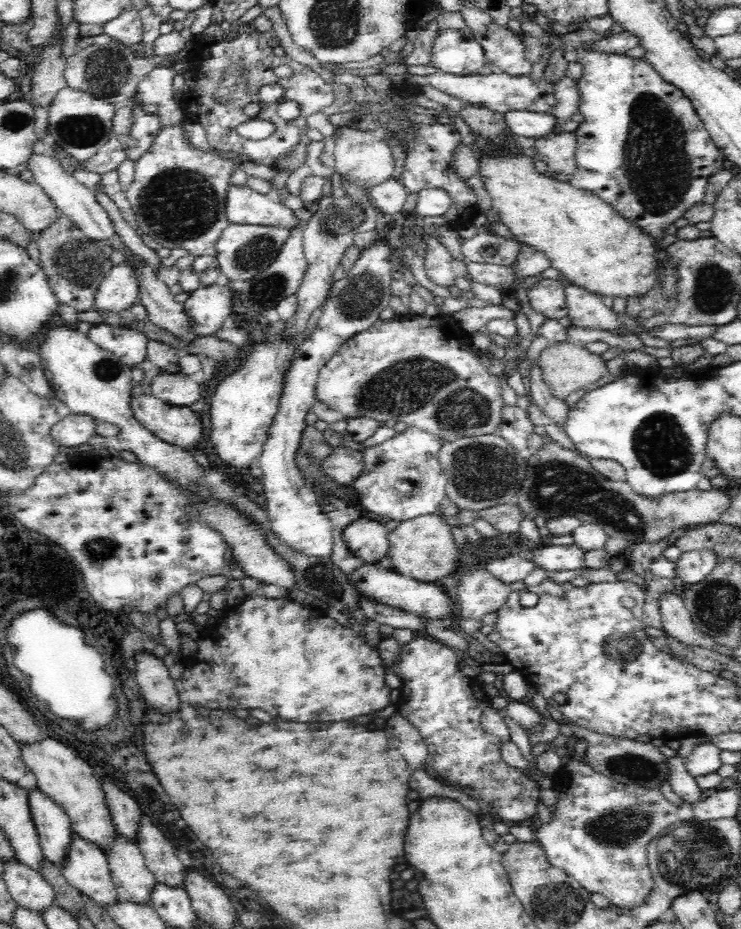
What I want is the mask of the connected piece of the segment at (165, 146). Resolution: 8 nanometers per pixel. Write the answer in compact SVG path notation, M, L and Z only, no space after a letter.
M179 124L161 126L154 142L144 154L141 154L134 165L134 178L125 195L130 202L132 212L136 215L136 222L140 233L152 236L164 248L184 248L192 256L215 256L215 244L222 231L231 223L228 220L225 206L226 193L231 185L231 173L243 162L250 160L245 153L240 153L238 160L228 160L219 156L215 150L198 150L183 137L183 130Z

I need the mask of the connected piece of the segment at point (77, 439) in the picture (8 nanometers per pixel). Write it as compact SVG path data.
M68 414L52 427L50 435L53 442L60 447L74 449L88 442L88 439L95 435L96 424L97 420L90 418L90 415Z

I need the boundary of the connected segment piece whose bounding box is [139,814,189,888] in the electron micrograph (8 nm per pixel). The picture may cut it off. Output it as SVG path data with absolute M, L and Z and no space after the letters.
M146 814L141 818L140 831L139 850L157 883L166 884L168 887L186 888L188 864L181 862L180 857L174 856L172 842L154 826Z

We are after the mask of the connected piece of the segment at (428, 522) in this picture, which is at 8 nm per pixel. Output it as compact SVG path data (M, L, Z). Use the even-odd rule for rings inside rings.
M436 514L401 521L387 536L390 543L387 555L391 558L392 570L398 572L398 575L414 578L423 583L434 583L455 574L458 549L450 528L451 526Z

